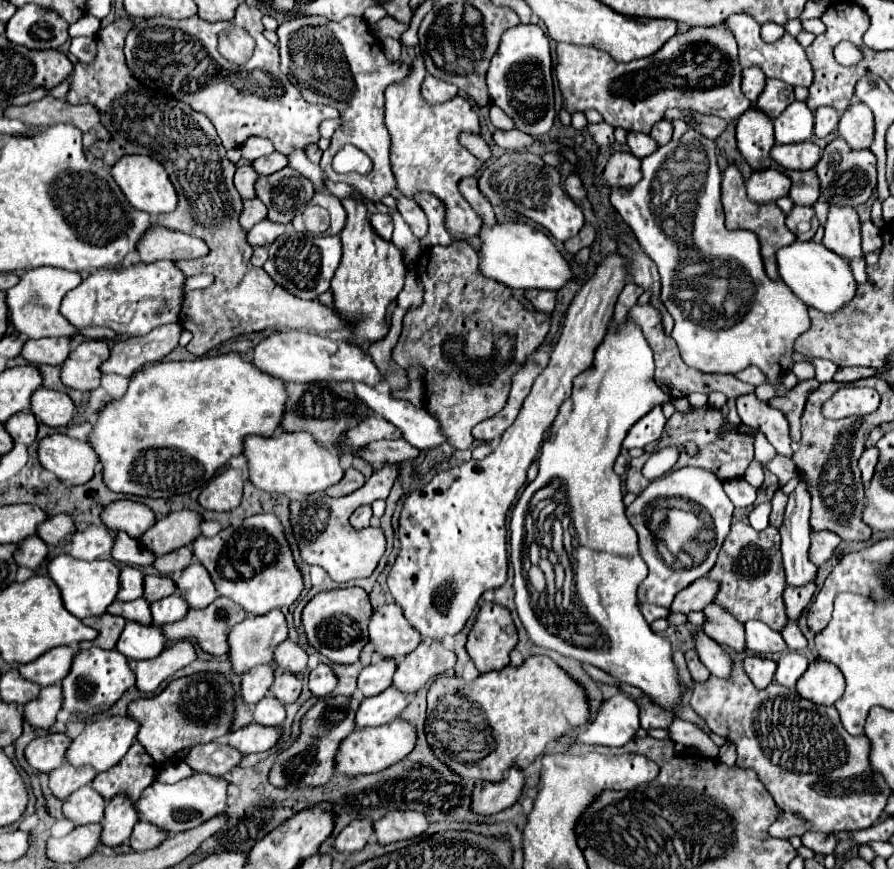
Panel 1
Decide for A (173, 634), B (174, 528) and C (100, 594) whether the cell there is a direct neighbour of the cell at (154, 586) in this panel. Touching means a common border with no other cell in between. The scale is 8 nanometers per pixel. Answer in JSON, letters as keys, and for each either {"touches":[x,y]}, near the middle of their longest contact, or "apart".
{"A":"apart","B":"apart","C":"apart"}

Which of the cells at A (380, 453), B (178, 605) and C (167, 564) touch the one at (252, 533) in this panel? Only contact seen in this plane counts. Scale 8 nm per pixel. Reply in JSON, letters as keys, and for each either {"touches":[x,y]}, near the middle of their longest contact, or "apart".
{"A":"apart","B":"apart","C":{"touches":[192,553]}}

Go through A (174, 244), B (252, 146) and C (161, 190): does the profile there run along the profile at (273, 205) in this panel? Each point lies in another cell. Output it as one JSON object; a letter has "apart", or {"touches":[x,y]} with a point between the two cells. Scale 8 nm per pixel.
{"A":"apart","B":"apart","C":"apart"}

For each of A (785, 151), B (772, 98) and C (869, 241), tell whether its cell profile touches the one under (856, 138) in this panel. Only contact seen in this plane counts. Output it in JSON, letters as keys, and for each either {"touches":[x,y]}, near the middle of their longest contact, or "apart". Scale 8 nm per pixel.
{"A":"apart","B":"apart","C":"apart"}

